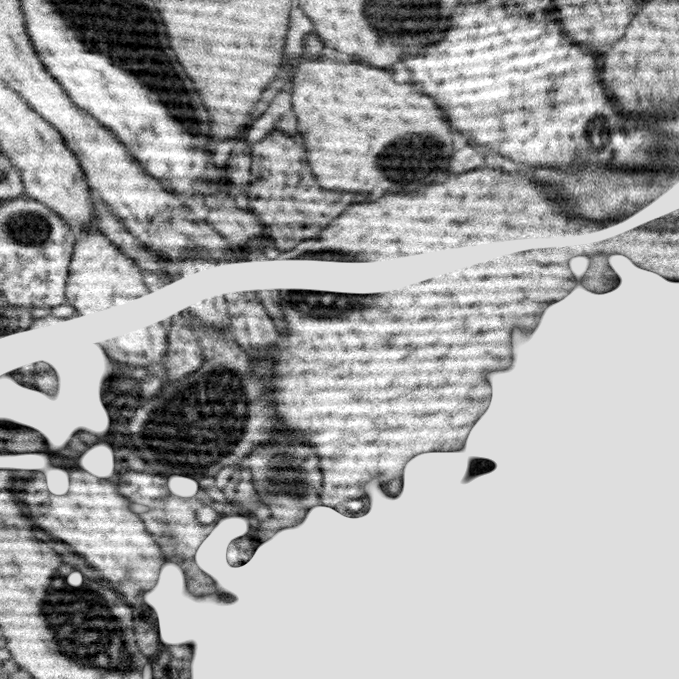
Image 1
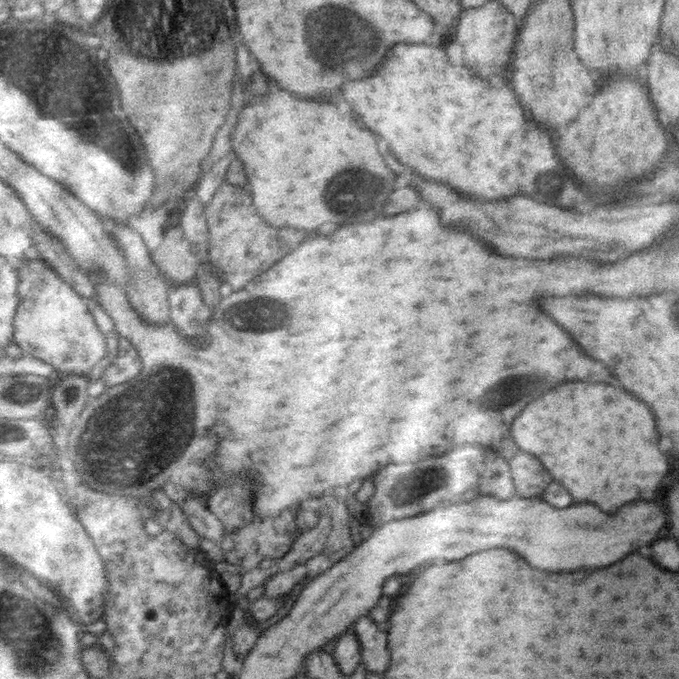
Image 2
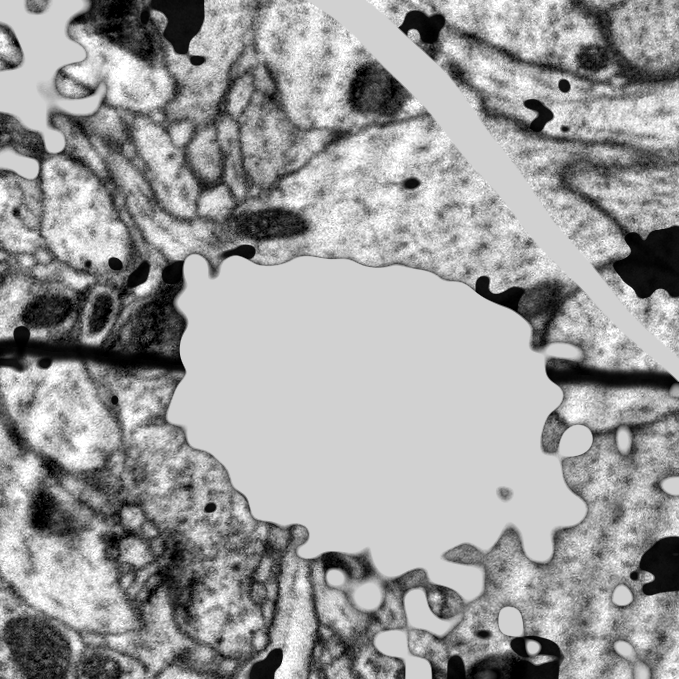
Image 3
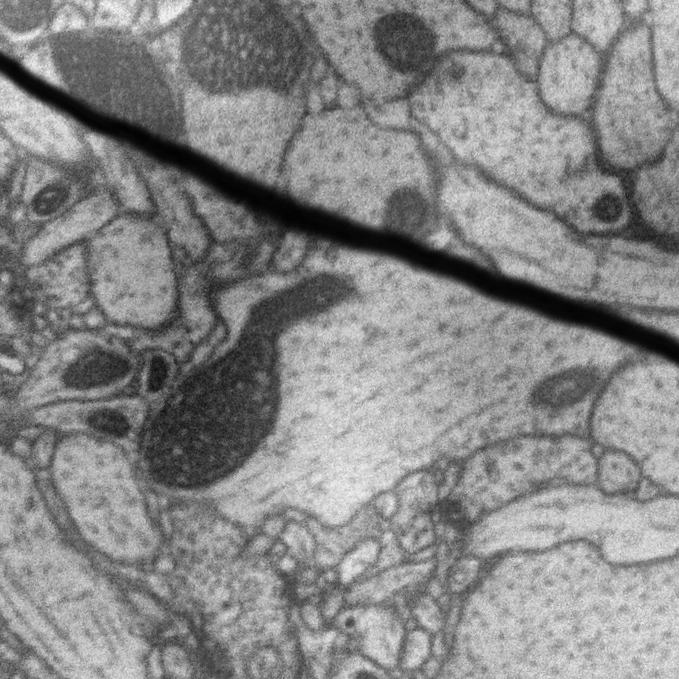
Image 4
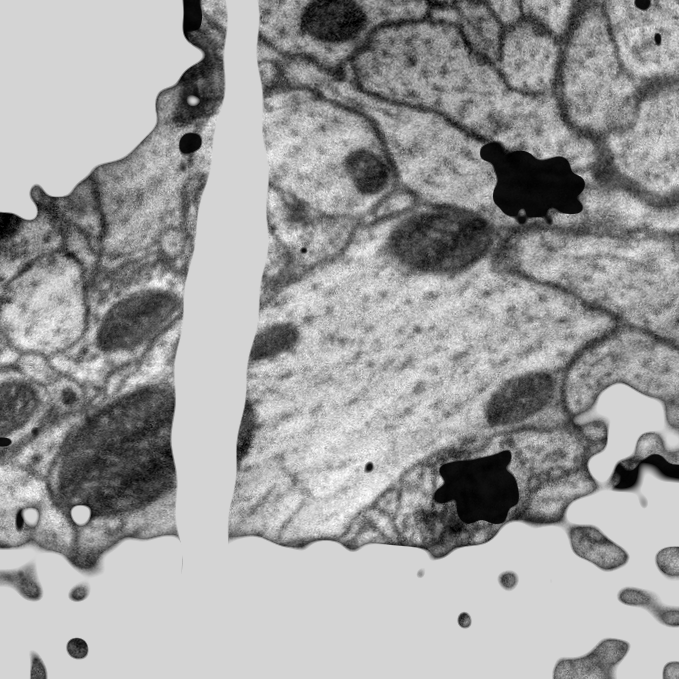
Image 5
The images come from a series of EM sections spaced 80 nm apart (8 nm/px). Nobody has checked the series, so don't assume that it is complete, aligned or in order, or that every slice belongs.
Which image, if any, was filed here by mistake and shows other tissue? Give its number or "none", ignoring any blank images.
none

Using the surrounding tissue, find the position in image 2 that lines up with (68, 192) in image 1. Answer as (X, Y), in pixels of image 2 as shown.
(22, 242)

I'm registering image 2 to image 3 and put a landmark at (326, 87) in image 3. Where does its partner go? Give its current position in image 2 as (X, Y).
(293, 185)

